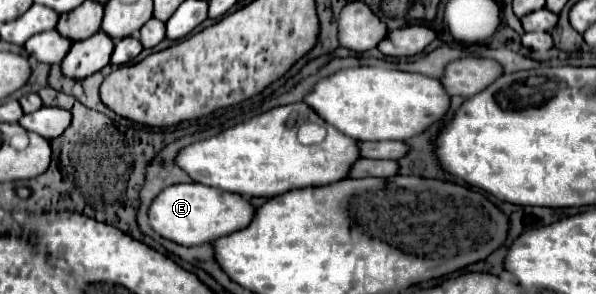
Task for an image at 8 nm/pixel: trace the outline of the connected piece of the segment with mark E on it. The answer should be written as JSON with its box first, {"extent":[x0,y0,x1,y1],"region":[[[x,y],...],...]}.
{"extent":[150,183,256,245],"region":[[[200,183],[188,185],[174,185],[168,187],[154,199],[154,207],[150,207],[150,225],[166,239],[180,243],[180,245],[202,245],[212,243],[232,231],[244,229],[254,219],[256,209],[252,203],[238,195],[226,193],[222,189],[212,189]]]}

